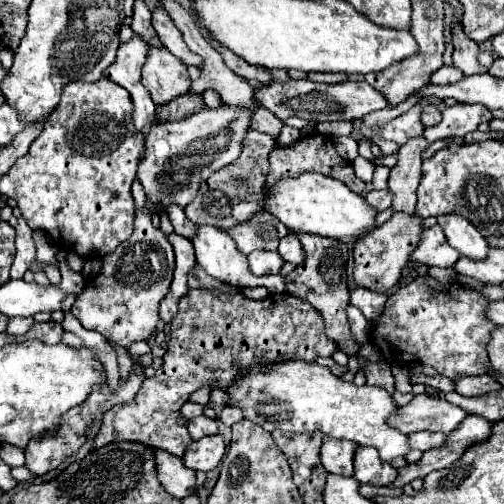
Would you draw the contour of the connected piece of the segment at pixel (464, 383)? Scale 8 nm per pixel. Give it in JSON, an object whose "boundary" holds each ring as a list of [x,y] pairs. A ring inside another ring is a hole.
{"boundary":[[[483,374],[481,378],[459,378],[455,382],[455,392],[461,396],[483,396],[489,392],[497,392],[503,386],[497,382],[495,376],[489,378],[489,374]]]}

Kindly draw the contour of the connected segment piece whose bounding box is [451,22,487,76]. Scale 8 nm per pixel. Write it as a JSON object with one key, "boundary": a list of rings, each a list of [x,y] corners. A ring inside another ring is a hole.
{"boundary":[[[459,22],[451,24],[451,36],[453,36],[453,46],[455,46],[455,52],[453,52],[455,68],[459,68],[467,76],[469,74],[483,74],[483,72],[487,72],[477,62],[479,46],[461,30]]]}

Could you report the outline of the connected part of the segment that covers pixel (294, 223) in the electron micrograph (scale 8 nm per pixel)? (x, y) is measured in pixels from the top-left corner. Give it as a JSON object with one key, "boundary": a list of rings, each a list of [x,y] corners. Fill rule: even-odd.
{"boundary":[[[307,172],[297,178],[285,178],[265,194],[265,210],[279,218],[293,232],[307,232],[327,238],[361,238],[365,232],[375,228],[377,210],[367,204],[363,196],[351,192],[343,182],[323,174]]]}

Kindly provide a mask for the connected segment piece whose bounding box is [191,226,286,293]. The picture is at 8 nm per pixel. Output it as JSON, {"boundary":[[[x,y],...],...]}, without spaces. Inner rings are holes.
{"boundary":[[[197,226],[195,228],[195,236],[193,236],[193,246],[195,246],[195,256],[197,256],[197,264],[213,278],[223,280],[227,284],[233,284],[237,288],[247,288],[247,286],[267,286],[270,293],[285,293],[286,287],[283,276],[280,274],[266,275],[257,277],[251,274],[249,266],[247,266],[247,258],[245,254],[241,254],[233,242],[233,238],[215,226]]]}

